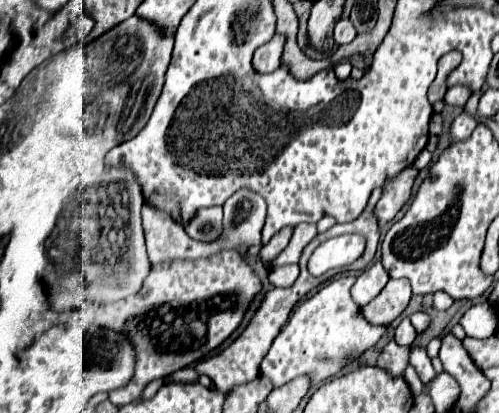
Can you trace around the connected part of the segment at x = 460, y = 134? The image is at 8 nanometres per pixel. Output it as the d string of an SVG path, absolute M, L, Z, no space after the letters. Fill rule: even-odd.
M462 111L462 113L452 121L452 125L450 125L450 139L452 139L452 143L468 139L468 137L472 135L472 131L474 131L476 125L478 125L478 121L476 121L474 117L470 117L468 113Z

